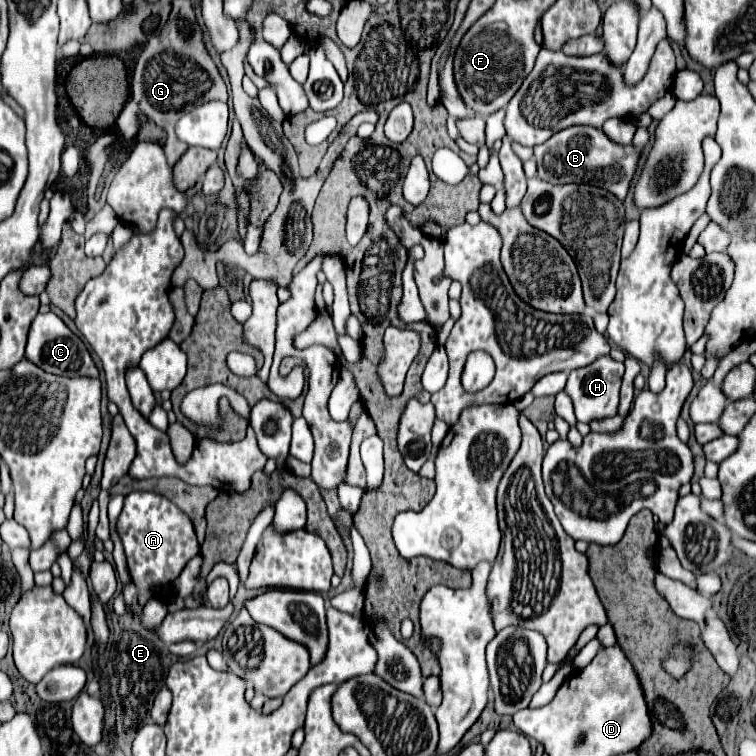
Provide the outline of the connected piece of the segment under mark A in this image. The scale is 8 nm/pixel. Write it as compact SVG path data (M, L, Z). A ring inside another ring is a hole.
M155 492L127 494L117 530L123 538L129 572L135 586L139 588L141 604L151 598L151 586L169 586L175 578L179 578L185 564L199 554L199 542L191 518L171 500Z

